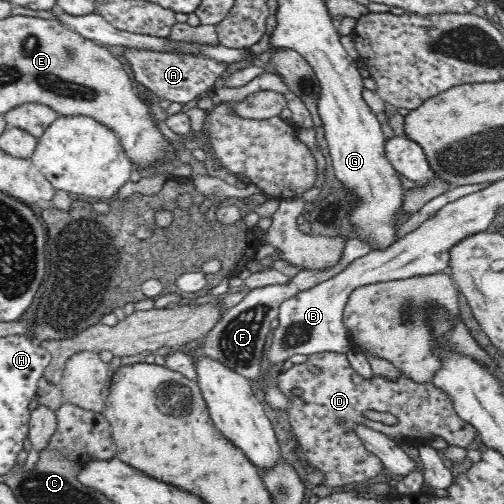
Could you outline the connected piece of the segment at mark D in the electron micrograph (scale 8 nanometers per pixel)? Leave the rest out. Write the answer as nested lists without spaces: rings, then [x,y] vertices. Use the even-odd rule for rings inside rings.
[[[320,352],[308,355],[307,359],[300,364],[292,365],[286,371],[280,371],[276,376],[278,386],[290,399],[288,407],[288,422],[292,426],[294,436],[298,442],[298,448],[305,460],[305,465],[311,470],[323,473],[323,484],[325,487],[341,487],[345,485],[363,484],[377,476],[385,469],[382,460],[374,455],[370,449],[364,446],[359,434],[356,434],[357,426],[366,426],[374,431],[382,433],[392,441],[402,444],[412,444],[416,448],[420,445],[429,444],[434,437],[440,437],[448,445],[468,448],[476,440],[477,430],[469,422],[463,421],[456,409],[454,401],[432,381],[414,382],[407,374],[399,370],[396,378],[376,375],[372,373],[370,378],[360,376],[347,359],[347,353]],[[308,366],[318,366],[319,374],[308,372]],[[294,389],[299,389],[300,394],[294,394]],[[364,410],[376,410],[376,412],[390,412],[398,418],[398,424],[389,426],[382,422],[376,422],[362,415]]]

